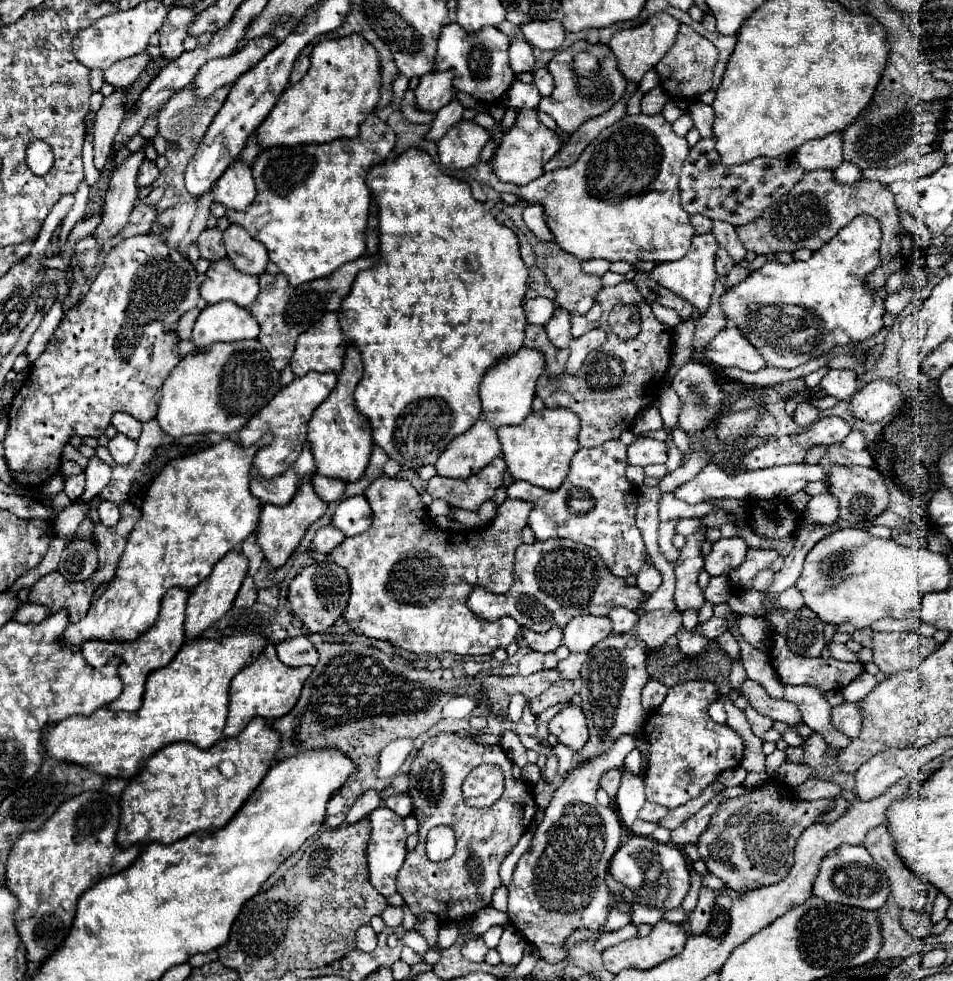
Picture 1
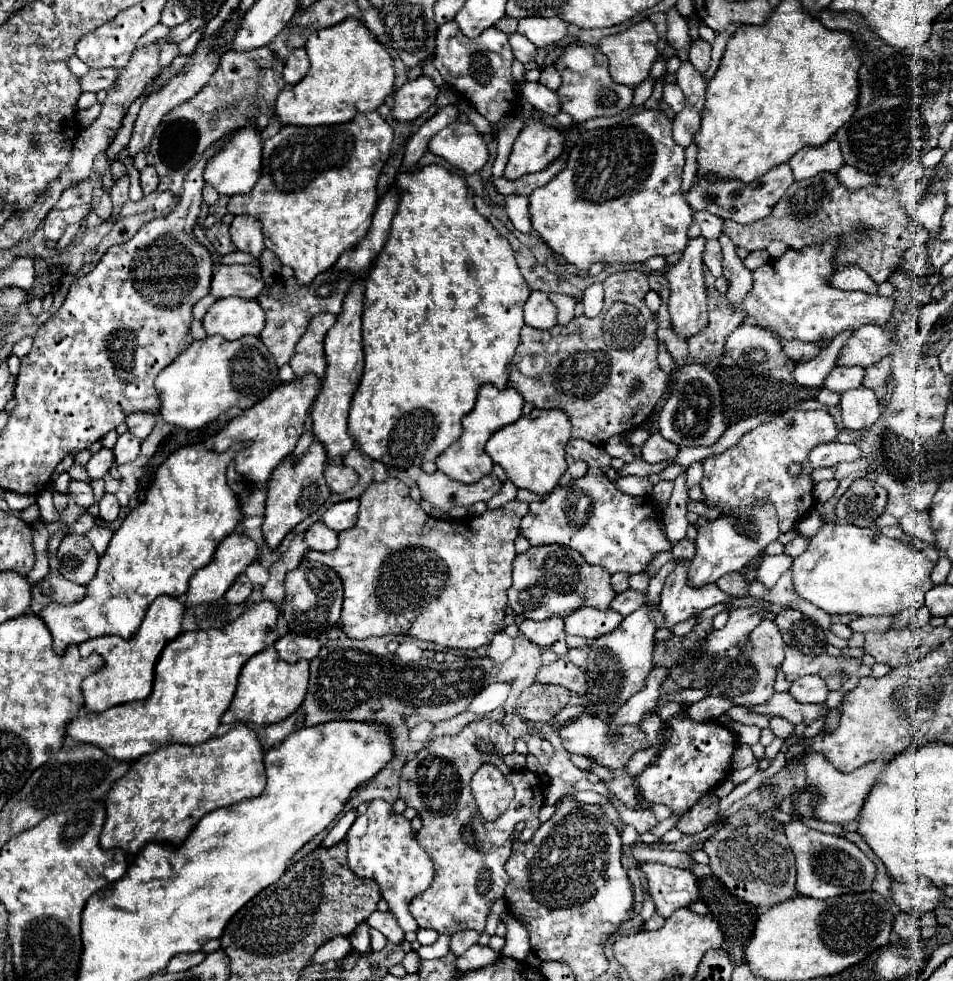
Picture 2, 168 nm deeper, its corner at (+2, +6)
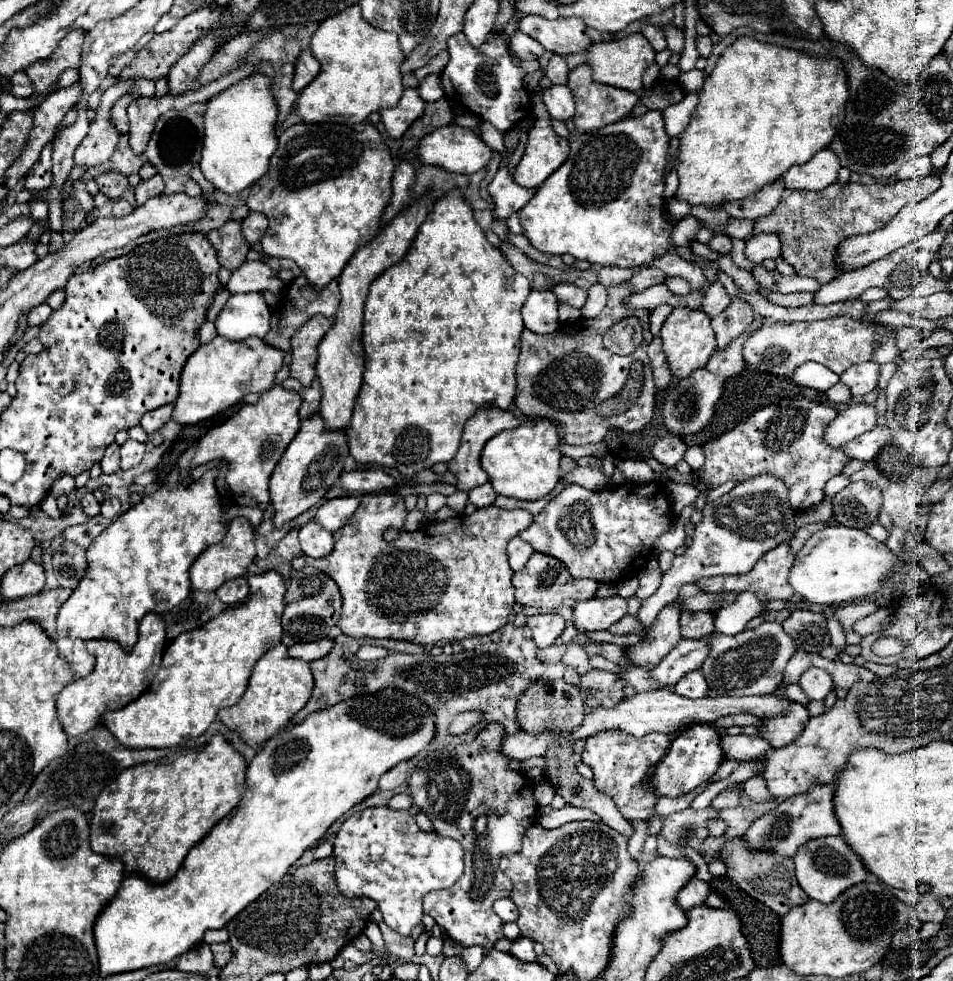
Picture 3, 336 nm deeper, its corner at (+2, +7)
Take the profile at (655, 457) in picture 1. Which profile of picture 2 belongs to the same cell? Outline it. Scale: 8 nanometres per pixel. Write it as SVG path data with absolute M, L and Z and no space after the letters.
M658 432L652 434L644 446L642 446L642 460L654 464L654 462L666 462L672 460L678 454L678 446L670 444L666 438L662 438Z

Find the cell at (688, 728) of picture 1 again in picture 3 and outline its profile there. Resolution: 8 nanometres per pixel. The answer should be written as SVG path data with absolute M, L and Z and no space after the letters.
M706 723L690 725L678 733L678 737L670 743L670 749L664 755L664 759L656 765L656 769L652 773L654 789L658 795L664 795L664 797L686 795L686 793L694 791L696 787L708 783L712 779L712 775L716 773L716 769L720 767L722 759L724 759L724 751L720 747L718 731Z

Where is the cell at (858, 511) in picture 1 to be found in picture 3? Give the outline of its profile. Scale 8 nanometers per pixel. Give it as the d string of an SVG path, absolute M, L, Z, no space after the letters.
M854 481L834 495L834 521L846 527L870 527L882 507L882 493L876 485Z

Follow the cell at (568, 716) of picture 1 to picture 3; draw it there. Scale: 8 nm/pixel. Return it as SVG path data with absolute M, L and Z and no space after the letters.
M618 729L600 731L598 735L592 735L586 739L582 761L592 769L596 789L614 799L618 811L626 821L630 823L642 821L642 819L648 819L650 813L654 813L656 793L650 787L648 779L650 779L652 767L656 767L656 763L660 763L660 759L666 755L670 741L672 741L670 735L658 733L658 731L652 731L638 739Z

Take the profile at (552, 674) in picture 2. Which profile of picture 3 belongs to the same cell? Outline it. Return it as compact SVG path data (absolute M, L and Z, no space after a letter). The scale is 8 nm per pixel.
M588 671L582 675L580 691L584 697L584 703L588 707L614 707L618 705L624 695L624 681L608 671Z

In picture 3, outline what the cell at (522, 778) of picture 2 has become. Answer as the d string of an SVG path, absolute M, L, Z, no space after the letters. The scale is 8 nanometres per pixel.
M488 723L488 727L480 731L472 743L446 745L430 753L424 761L416 765L410 777L410 797L414 805L428 815L434 825L434 831L452 839L460 839L462 847L466 847L464 875L450 889L430 891L424 899L424 913L432 915L452 941L460 943L462 947L480 945L486 949L486 953L494 949L498 939L504 939L504 921L494 913L492 905L496 899L508 897L512 893L512 881L500 871L498 861L502 855L520 851L524 835L522 829L534 825L538 819L538 807L534 803L530 785L518 771L508 769L508 759L502 759L502 755L498 755L498 743L502 743L504 737L506 733L500 723Z

